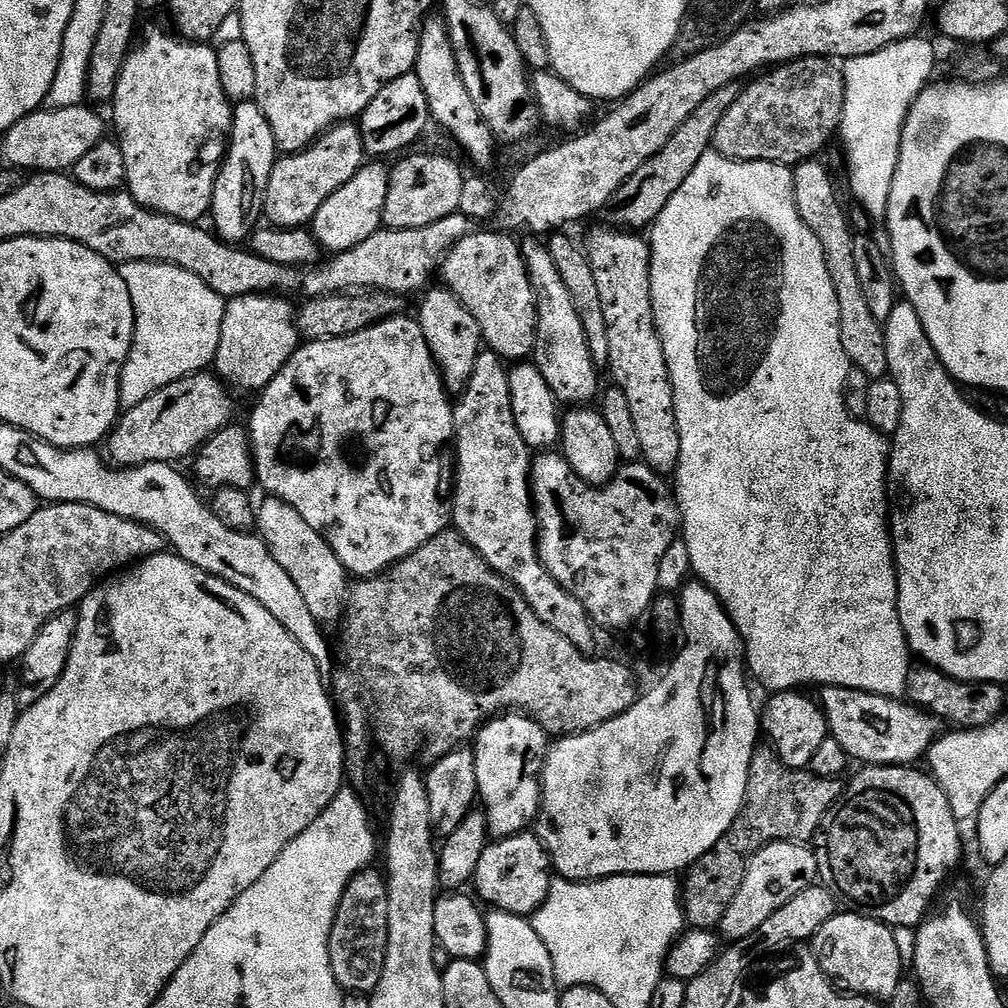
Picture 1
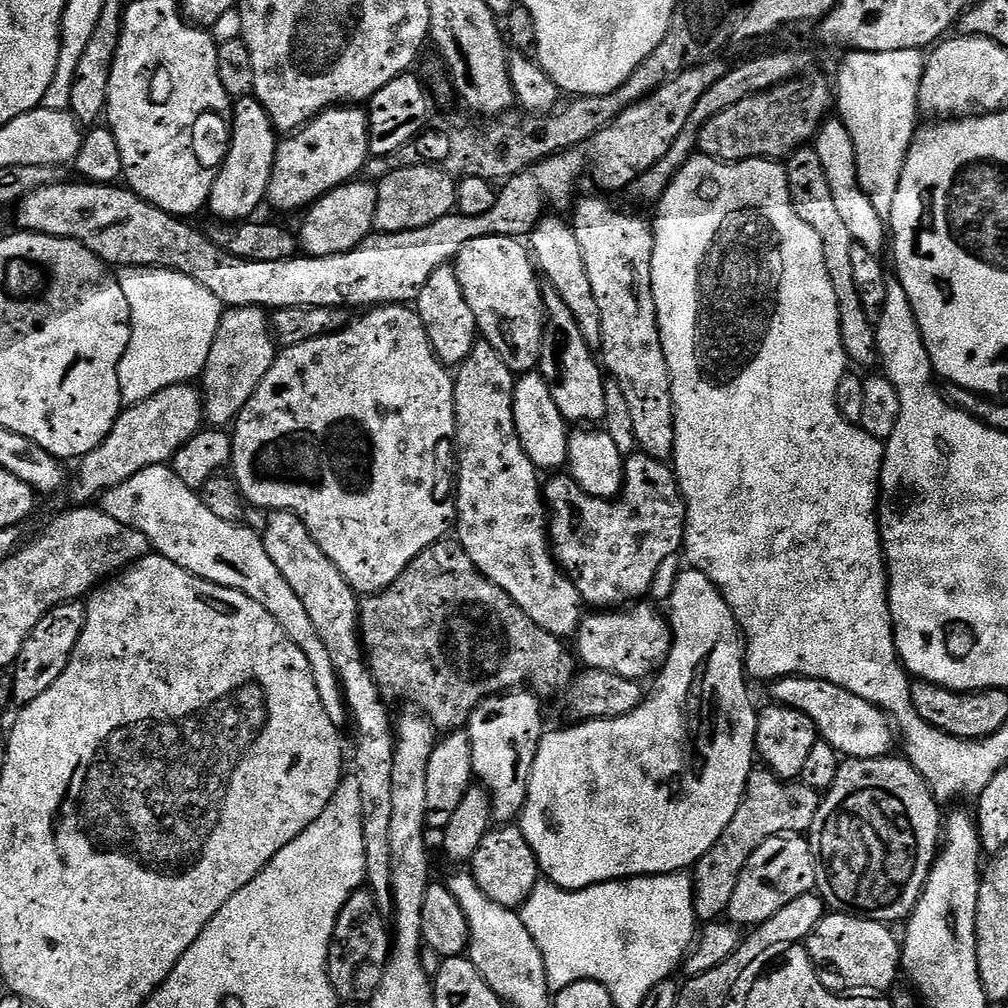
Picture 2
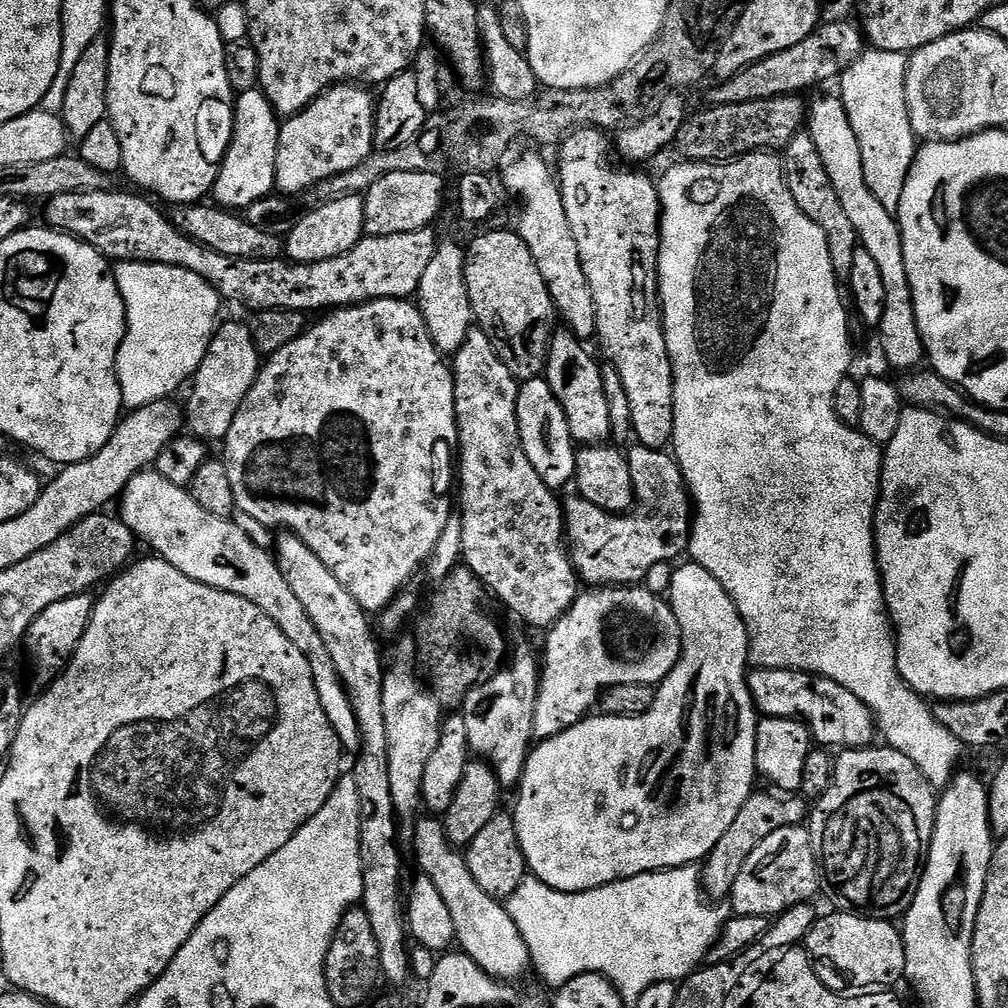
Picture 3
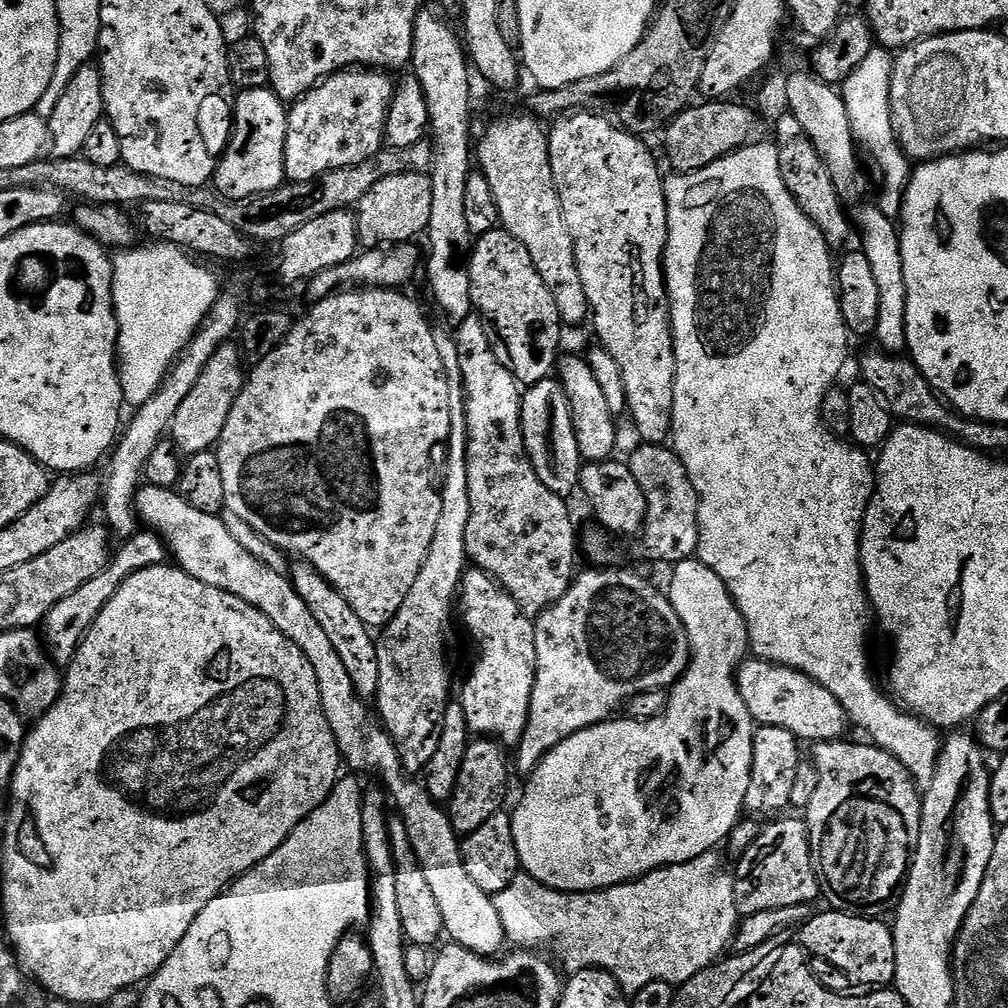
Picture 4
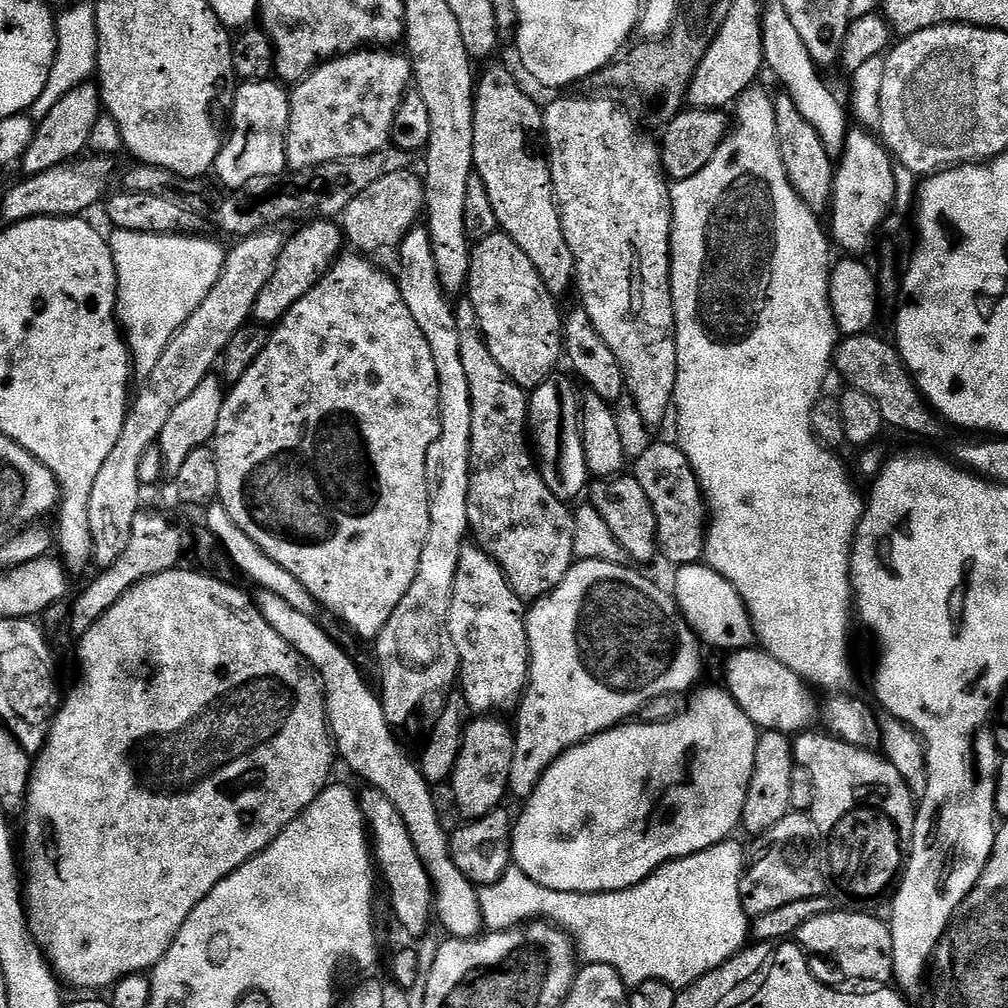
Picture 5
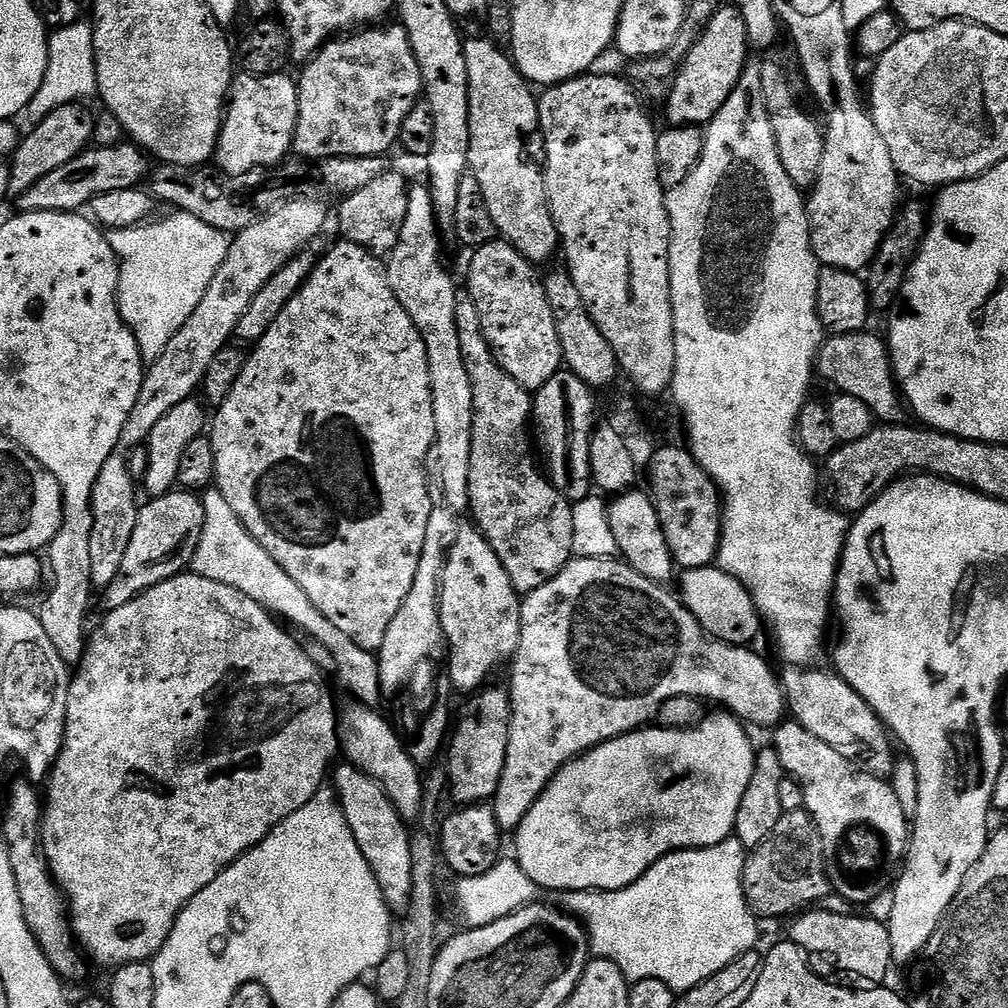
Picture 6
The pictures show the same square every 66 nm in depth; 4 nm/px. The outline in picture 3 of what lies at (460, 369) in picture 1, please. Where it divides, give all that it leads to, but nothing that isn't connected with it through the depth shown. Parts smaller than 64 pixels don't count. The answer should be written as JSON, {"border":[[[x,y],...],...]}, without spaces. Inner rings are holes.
{"border":[[[441,239],[434,250],[434,258],[430,258],[426,271],[422,274],[422,282],[414,297],[422,318],[426,322],[426,330],[430,330],[430,338],[434,346],[442,354],[454,354],[466,342],[466,334],[474,326],[470,294],[466,290],[466,248],[462,243]]]}

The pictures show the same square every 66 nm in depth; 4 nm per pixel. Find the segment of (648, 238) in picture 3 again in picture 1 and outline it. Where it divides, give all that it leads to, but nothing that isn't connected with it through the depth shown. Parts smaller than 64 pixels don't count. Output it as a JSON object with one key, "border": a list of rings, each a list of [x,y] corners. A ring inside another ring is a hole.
{"border":[[[603,226],[586,244],[588,261],[598,282],[598,295],[602,298],[602,315],[606,318],[606,338],[610,338],[608,368],[615,387],[626,394],[630,402],[630,415],[638,429],[638,442],[642,442],[640,455],[643,463],[662,477],[673,475],[682,454],[682,438],[678,438],[678,422],[674,410],[674,390],[666,366],[660,335],[652,309],[650,274],[652,250],[643,235],[628,230],[613,230]]]}

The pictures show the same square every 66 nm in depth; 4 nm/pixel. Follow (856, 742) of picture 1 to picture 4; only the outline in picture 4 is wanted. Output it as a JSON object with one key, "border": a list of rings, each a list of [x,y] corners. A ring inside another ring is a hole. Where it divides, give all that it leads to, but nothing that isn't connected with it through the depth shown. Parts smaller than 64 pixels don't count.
{"border":[[[755,658],[745,659],[740,665],[736,674],[736,685],[742,694],[742,702],[750,710],[753,721],[760,726],[782,726],[782,730],[790,730],[796,739],[801,742],[836,742],[847,728],[850,728],[848,712],[843,705],[826,690],[826,686],[819,684],[814,678],[802,674],[797,668],[787,668],[781,664],[772,664],[768,660],[758,660]]]}

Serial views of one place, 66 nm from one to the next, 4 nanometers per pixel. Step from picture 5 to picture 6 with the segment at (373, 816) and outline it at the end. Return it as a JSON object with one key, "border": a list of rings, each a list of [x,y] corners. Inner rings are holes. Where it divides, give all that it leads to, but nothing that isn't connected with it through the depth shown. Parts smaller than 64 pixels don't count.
{"border":[[[344,766],[336,776],[335,791],[352,833],[358,842],[366,862],[372,865],[378,886],[385,900],[393,909],[403,909],[411,898],[413,881],[413,859],[411,857],[411,835],[406,821],[388,800],[377,780],[372,779],[359,768]]]}

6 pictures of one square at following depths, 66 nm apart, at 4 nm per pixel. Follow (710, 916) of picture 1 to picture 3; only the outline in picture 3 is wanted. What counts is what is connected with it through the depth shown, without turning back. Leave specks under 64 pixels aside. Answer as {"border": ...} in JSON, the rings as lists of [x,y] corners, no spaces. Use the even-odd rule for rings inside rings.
{"border":[[[779,790],[767,791],[753,791],[742,806],[742,810],[738,810],[738,818],[734,818],[730,830],[722,834],[722,838],[716,843],[712,853],[703,861],[702,887],[713,901],[727,901],[731,897],[734,882],[738,882],[738,874],[742,874],[742,866],[746,866],[746,858],[750,858],[750,854],[754,854],[757,846],[766,838],[770,838],[774,830],[803,825],[809,815],[810,804],[803,795],[789,794]]]}

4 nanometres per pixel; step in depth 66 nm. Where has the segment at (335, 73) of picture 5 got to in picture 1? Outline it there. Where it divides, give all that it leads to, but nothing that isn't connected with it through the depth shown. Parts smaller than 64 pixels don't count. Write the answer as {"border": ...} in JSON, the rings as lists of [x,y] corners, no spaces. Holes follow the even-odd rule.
{"border":[[[352,122],[332,125],[317,136],[314,143],[300,152],[284,154],[270,170],[270,178],[262,193],[262,216],[273,228],[303,228],[311,225],[322,202],[334,194],[366,163],[366,153],[359,127]]]}

